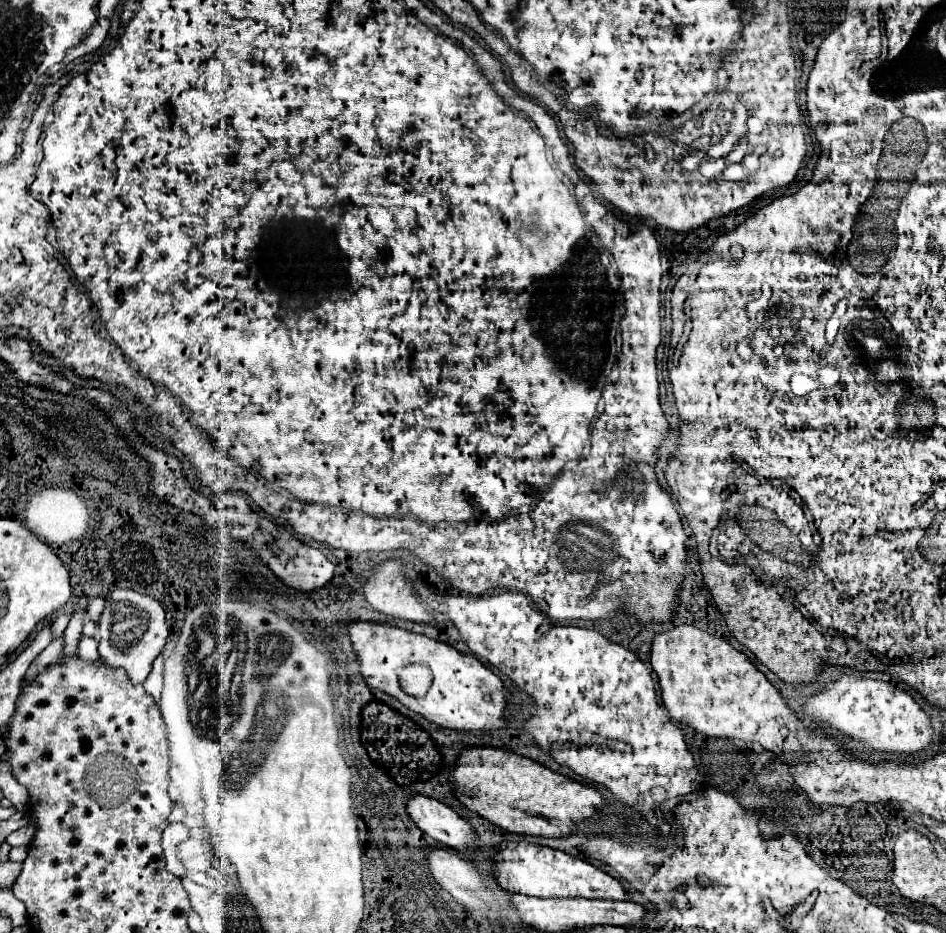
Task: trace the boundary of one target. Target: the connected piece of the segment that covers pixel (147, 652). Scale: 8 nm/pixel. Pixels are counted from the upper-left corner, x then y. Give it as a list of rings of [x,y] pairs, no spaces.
[[[115,589],[105,601],[105,611],[97,625],[97,641],[99,641],[99,657],[107,667],[121,667],[127,673],[127,679],[133,685],[141,685],[157,655],[161,653],[169,635],[169,627],[165,623],[163,605],[149,597],[131,589]]]

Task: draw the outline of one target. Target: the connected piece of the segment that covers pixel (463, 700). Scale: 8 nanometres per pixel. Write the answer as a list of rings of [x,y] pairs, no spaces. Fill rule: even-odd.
[[[351,621],[347,625],[347,633],[353,643],[353,653],[357,657],[361,677],[367,687],[395,697],[407,709],[419,713],[427,721],[445,729],[491,733],[491,731],[501,731],[505,727],[507,721],[505,711],[509,705],[503,683],[493,671],[489,671],[475,657],[463,655],[455,647],[443,641],[411,633],[399,627],[391,627],[385,623]],[[411,663],[427,663],[433,671],[435,679],[425,697],[401,695],[397,667],[401,669],[401,665],[411,665]]]

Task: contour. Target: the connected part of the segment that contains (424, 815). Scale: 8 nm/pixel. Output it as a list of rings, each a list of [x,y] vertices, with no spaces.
[[[415,795],[407,801],[405,809],[411,821],[423,833],[447,847],[465,849],[477,839],[477,833],[469,827],[465,819],[461,819],[451,807],[433,797]]]

